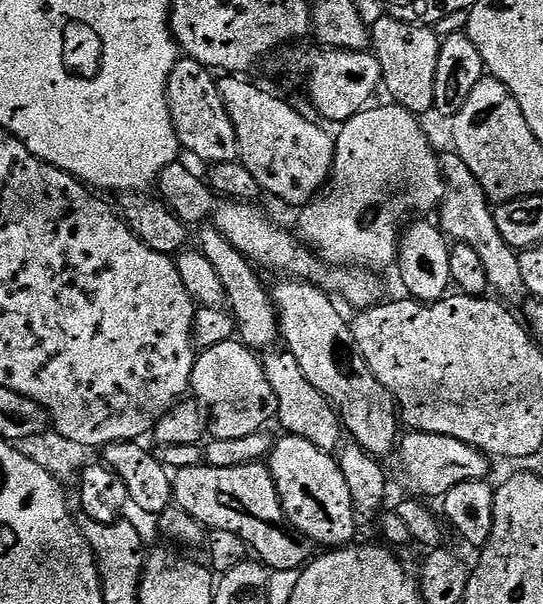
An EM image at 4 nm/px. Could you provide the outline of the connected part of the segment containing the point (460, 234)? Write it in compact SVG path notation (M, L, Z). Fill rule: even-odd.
M455 151L442 154L441 170L444 171L446 191L446 197L437 215L441 232L450 240L465 244L478 252L479 259L483 262L483 269L487 273L490 288L495 293L497 291L499 293L497 295L502 300L506 302L519 300L520 302L526 296L526 291L519 268L518 252L510 248L500 234L495 224L490 199L483 191L482 184Z

